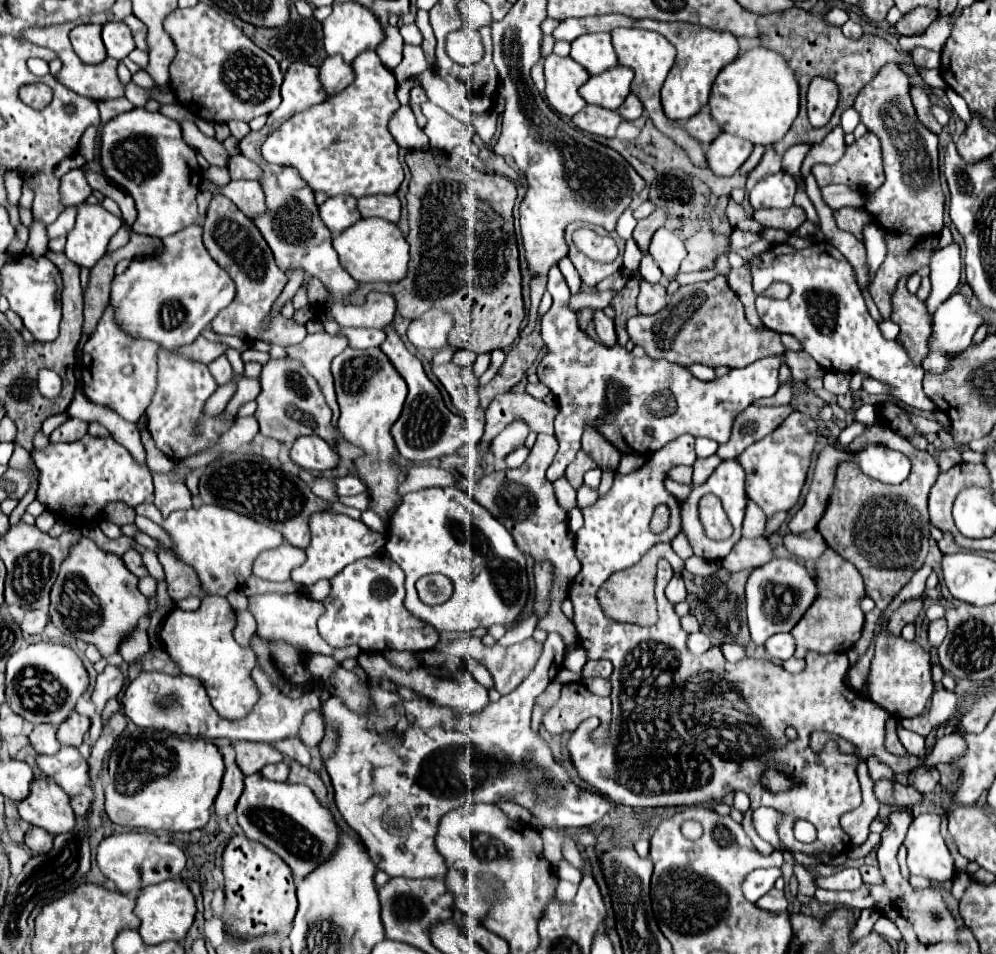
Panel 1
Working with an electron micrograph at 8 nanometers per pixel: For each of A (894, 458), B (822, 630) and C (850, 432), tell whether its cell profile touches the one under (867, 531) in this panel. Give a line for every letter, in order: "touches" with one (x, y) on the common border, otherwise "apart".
A: touches (876, 478)
B: touches (853, 566)
C: touches (857, 435)

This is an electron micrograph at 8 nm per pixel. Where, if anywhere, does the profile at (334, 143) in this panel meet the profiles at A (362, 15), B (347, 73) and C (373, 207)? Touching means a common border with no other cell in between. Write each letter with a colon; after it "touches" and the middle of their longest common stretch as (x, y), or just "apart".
A: touches (360, 52)
B: touches (346, 86)
C: touches (376, 194)

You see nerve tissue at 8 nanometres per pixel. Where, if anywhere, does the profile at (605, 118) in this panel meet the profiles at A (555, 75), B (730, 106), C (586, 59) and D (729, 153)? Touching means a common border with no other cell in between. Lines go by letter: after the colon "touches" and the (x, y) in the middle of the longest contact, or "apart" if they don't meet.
A: touches (579, 111)
B: apart
C: apart
D: apart

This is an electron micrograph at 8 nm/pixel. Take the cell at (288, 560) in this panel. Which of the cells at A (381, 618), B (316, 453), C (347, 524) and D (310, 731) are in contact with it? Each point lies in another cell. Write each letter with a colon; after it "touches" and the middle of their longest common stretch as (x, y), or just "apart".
A: apart
B: apart
C: touches (299, 565)
D: apart

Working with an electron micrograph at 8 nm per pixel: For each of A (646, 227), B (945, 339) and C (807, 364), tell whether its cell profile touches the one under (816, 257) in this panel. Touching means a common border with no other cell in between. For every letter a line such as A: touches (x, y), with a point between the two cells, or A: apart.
A: apart
B: touches (922, 366)
C: touches (813, 358)

